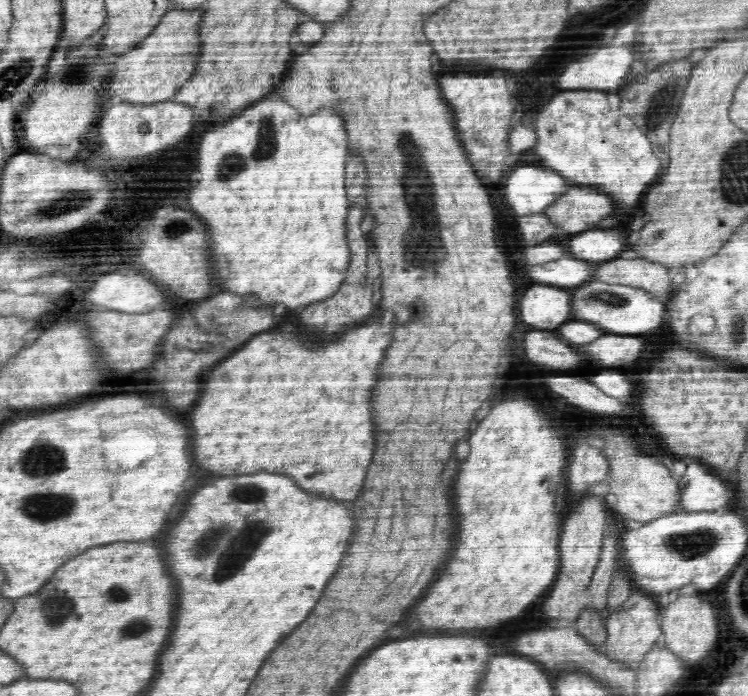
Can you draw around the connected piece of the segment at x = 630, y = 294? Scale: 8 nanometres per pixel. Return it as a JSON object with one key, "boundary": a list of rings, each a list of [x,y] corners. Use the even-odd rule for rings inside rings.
{"boundary":[[[586,282],[569,288],[568,294],[572,296],[570,304],[574,304],[572,318],[594,322],[594,325],[612,334],[640,334],[664,324],[666,304],[656,297],[652,298],[652,294],[644,289],[607,282]]]}

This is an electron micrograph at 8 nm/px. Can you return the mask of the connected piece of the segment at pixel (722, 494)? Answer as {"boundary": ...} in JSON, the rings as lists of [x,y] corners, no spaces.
{"boundary":[[[692,460],[687,464],[679,482],[682,511],[718,510],[726,508],[726,504],[732,500],[732,486],[716,476],[713,467],[700,460]]]}

